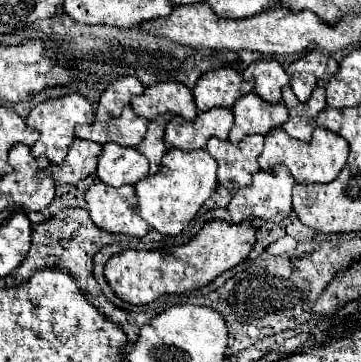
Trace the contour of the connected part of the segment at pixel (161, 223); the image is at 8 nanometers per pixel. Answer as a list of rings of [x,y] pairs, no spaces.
[[[168,149],[162,157],[160,169],[156,175],[148,175],[146,179],[136,183],[138,197],[138,215],[158,233],[162,235],[178,235],[198,213],[202,203],[216,191],[216,161],[208,155],[206,149],[198,151],[178,151]]]

